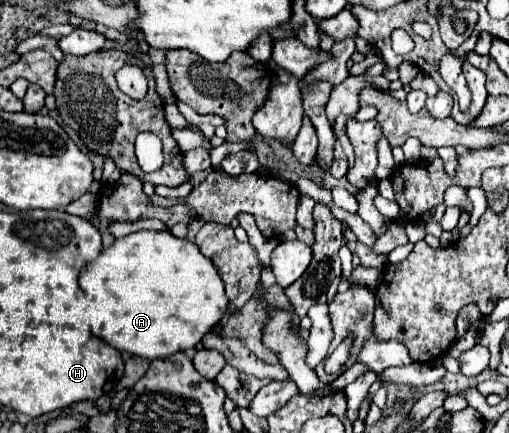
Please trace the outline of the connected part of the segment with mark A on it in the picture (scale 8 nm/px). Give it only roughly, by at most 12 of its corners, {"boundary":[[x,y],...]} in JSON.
{"boundary":[[170,231],[82,269],[92,333],[120,353],[194,349],[230,305]]}

